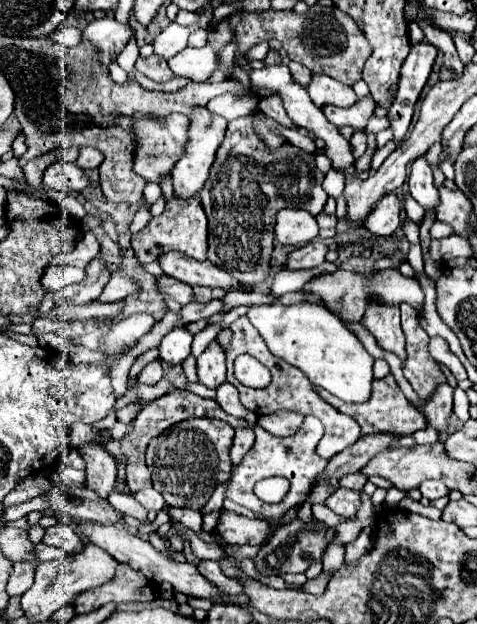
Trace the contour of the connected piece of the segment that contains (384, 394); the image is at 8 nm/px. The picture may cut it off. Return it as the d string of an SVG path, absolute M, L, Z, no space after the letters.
M392 374L384 376L384 378L378 378L372 382L372 398L368 402L340 402L336 396L328 394L326 390L318 390L316 392L320 394L320 398L324 398L328 404L332 404L336 410L352 416L360 428L362 428L362 434L384 434L384 432L390 432L390 434L396 434L396 436L412 436L416 430L422 430L426 428L426 418L420 410L416 410L402 394L402 390L398 388L396 380Z

